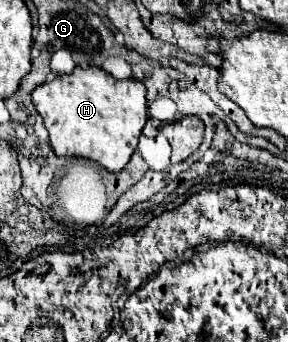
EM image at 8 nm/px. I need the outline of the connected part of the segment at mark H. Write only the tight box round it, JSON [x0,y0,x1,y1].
[31,66,147,172]

